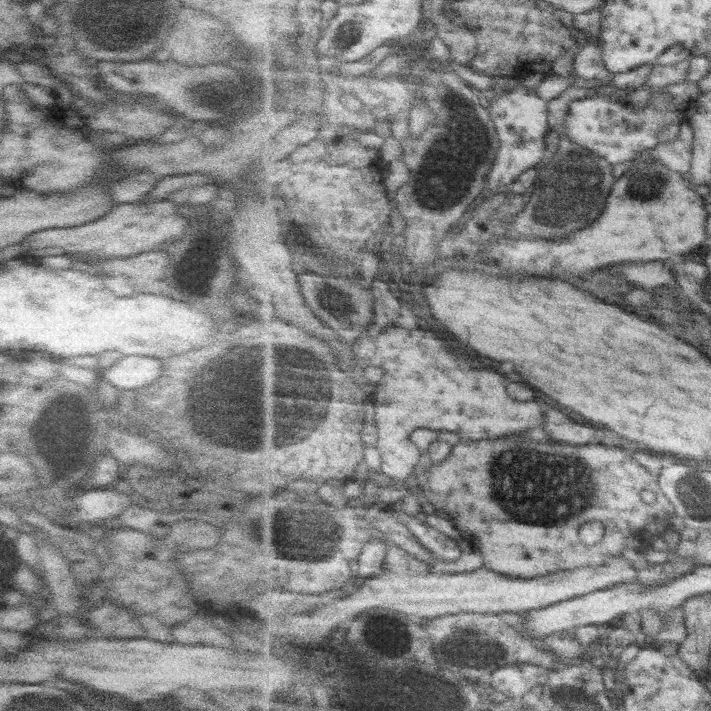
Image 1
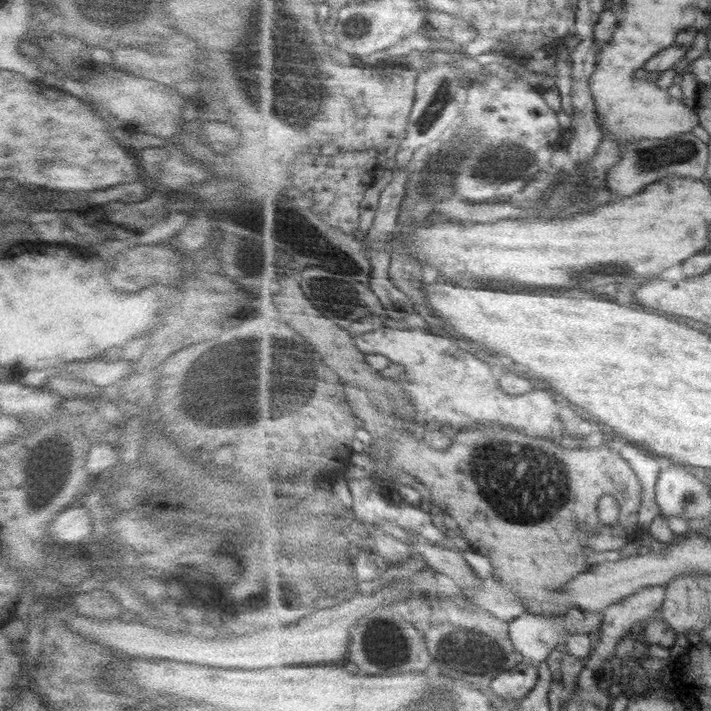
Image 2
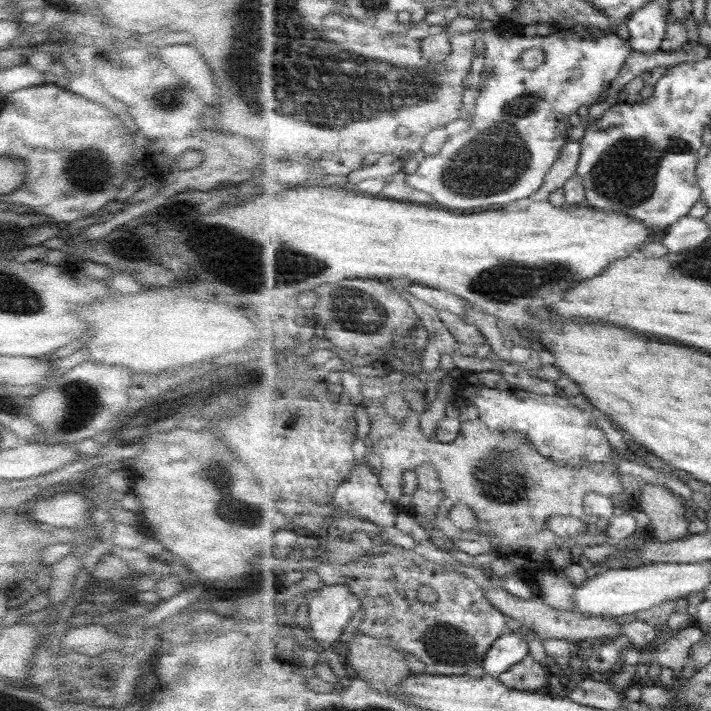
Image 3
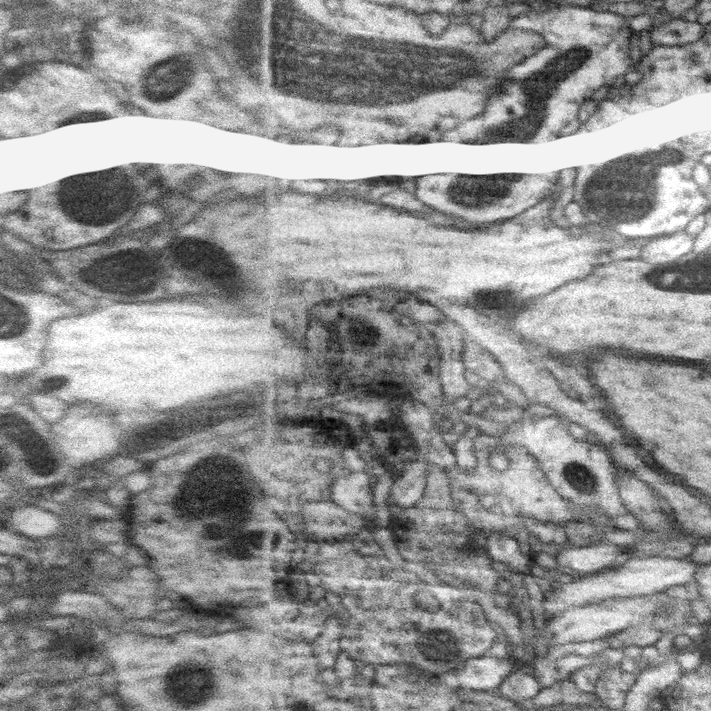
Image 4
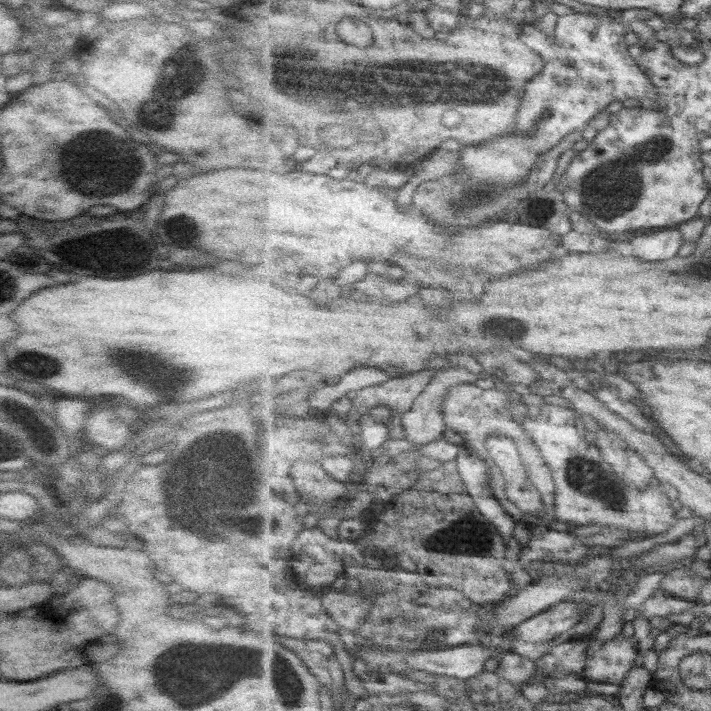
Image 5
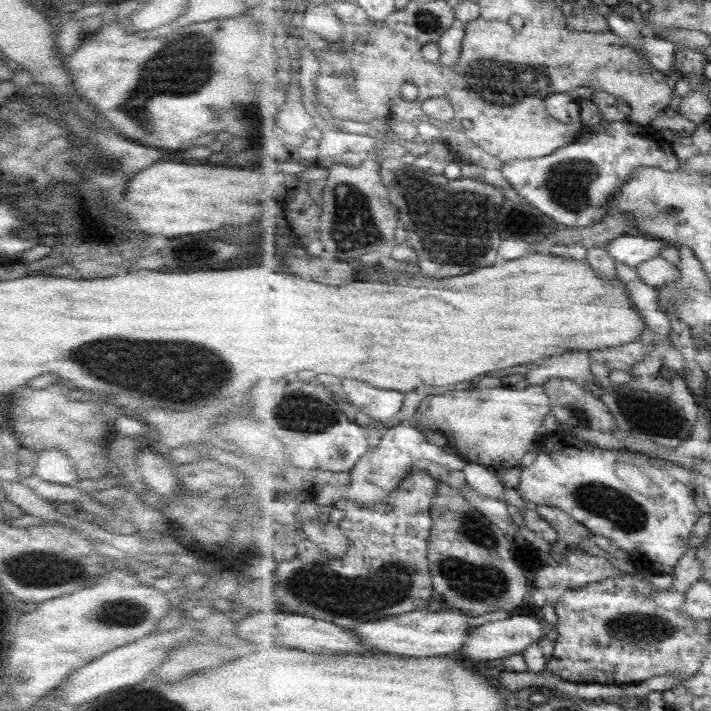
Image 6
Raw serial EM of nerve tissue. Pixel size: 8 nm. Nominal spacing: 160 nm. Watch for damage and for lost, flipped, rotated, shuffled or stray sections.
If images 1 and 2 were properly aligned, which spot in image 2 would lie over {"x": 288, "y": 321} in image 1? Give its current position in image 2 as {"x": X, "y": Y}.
{"x": 285, "y": 310}

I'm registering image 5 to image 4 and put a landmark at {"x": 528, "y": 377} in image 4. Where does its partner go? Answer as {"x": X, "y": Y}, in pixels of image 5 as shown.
{"x": 527, "y": 363}

